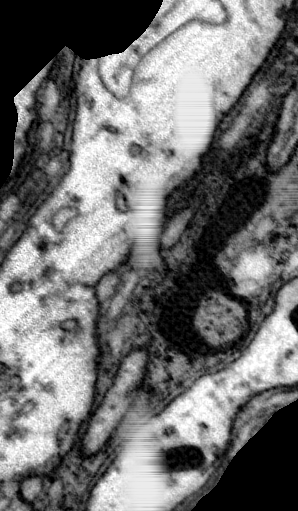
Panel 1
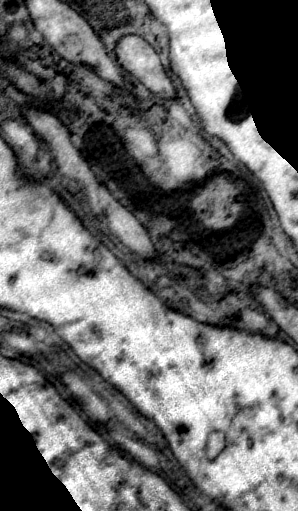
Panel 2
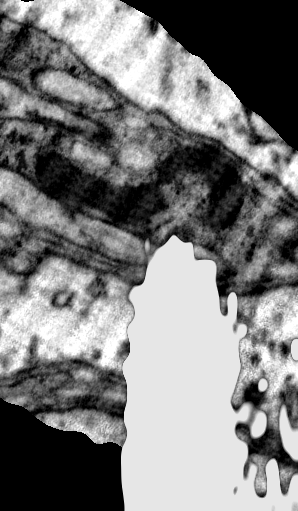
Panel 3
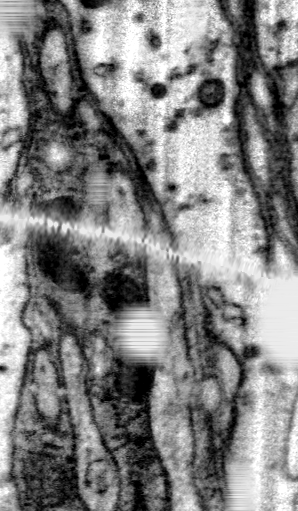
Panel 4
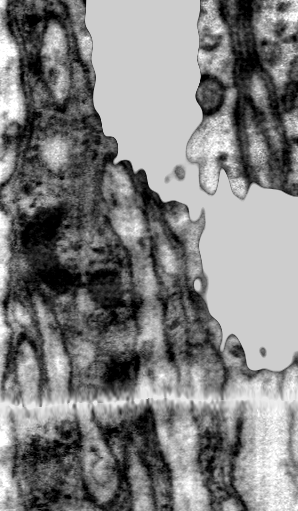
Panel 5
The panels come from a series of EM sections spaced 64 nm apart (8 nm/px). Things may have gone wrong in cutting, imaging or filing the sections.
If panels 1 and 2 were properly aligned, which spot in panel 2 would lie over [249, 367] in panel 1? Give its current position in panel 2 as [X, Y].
[276, 177]

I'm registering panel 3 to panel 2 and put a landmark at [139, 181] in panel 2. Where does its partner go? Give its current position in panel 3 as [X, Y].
[108, 193]

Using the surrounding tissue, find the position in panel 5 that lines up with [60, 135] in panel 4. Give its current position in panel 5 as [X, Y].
[59, 138]

